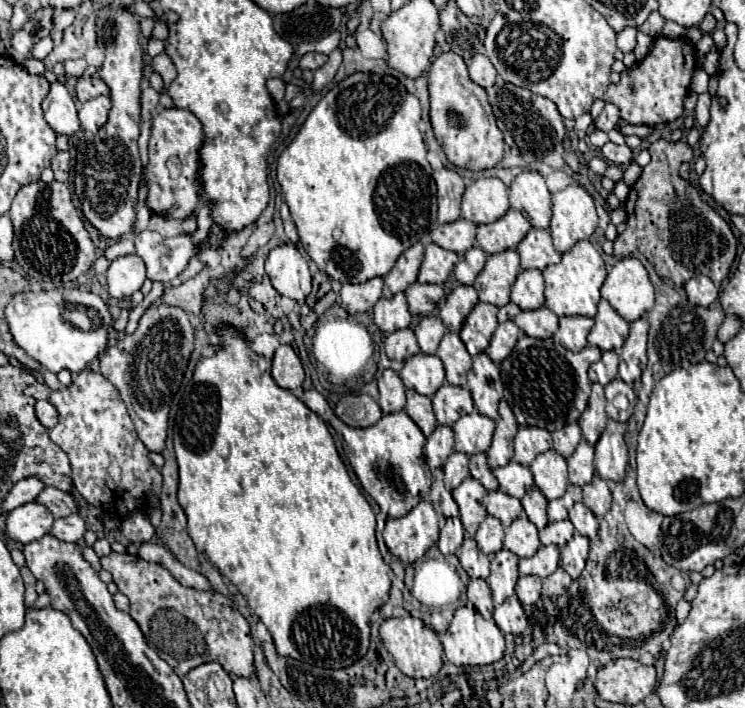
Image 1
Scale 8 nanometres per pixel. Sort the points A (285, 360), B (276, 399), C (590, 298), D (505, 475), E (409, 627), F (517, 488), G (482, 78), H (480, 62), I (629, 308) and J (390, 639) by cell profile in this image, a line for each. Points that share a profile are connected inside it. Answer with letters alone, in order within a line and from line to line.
A
B
C
D F
E J
G H
I

